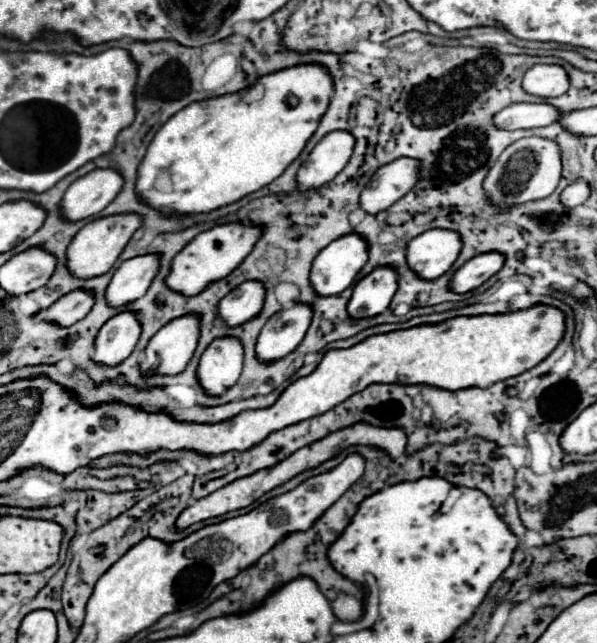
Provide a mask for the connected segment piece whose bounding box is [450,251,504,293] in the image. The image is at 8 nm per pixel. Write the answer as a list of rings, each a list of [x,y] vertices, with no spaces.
[[[498,251],[476,255],[454,273],[450,287],[458,293],[472,291],[480,287],[484,281],[488,281],[492,275],[496,275],[502,269],[502,265],[504,265],[504,255],[500,255]]]

